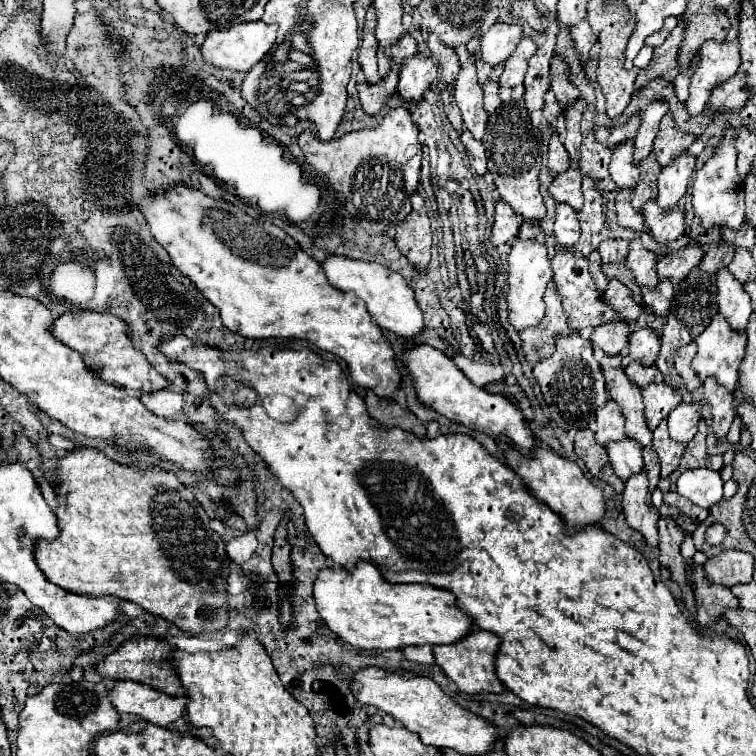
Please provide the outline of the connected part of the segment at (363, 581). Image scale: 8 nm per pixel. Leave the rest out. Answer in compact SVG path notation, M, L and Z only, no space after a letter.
M358 561L354 569L320 569L314 581L314 601L332 633L344 643L366 651L456 643L472 625L472 619L456 607L452 593L420 583L388 583L370 561Z

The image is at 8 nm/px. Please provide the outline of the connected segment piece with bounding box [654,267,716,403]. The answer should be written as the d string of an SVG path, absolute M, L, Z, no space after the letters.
M698 267L680 283L674 285L674 297L672 297L672 309L668 311L668 319L666 319L666 325L664 325L664 335L662 335L662 347L660 347L660 355L656 359L656 367L658 371L664 375L664 381L680 391L682 395L682 401L684 403L692 403L690 399L690 393L684 389L684 381L680 381L680 375L674 371L674 363L672 363L672 357L676 353L678 347L694 341L694 337L706 329L708 321L716 315L716 279L714 275L706 275L702 273Z

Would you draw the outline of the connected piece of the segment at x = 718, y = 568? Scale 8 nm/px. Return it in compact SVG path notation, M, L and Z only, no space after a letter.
M724 551L704 565L706 579L716 585L732 587L738 583L748 583L752 579L754 559L744 551Z

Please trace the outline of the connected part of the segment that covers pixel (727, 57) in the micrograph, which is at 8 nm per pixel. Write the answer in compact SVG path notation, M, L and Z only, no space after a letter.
M706 41L700 47L700 65L690 77L690 95L686 101L686 111L690 117L696 117L704 111L712 89L722 81L736 75L740 67L740 53L736 41L716 43Z

